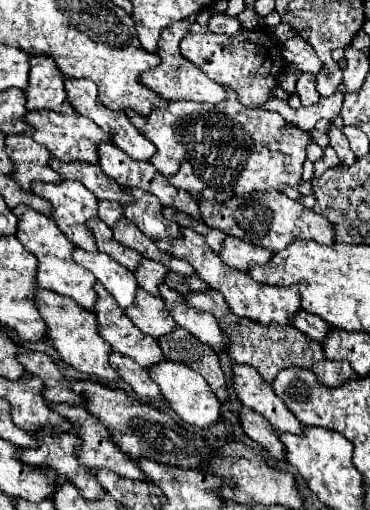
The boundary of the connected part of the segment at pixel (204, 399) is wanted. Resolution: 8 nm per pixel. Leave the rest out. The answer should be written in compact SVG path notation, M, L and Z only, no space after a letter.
M162 360L154 366L148 368L148 374L152 376L152 380L160 386L160 392L164 396L164 400L170 404L170 408L188 424L198 426L198 428L208 428L212 424L218 422L220 418L220 402L218 398L210 392L206 380L194 372L192 368L184 366L182 362L172 362L172 360Z

